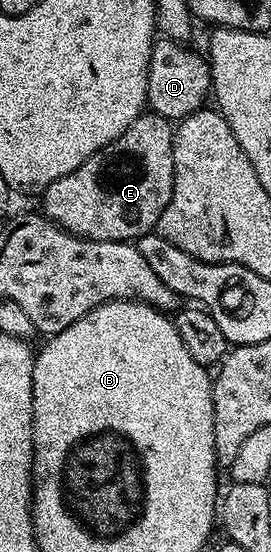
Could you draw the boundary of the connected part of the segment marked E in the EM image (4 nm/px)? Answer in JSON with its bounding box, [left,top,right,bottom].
[42,113,174,241]

